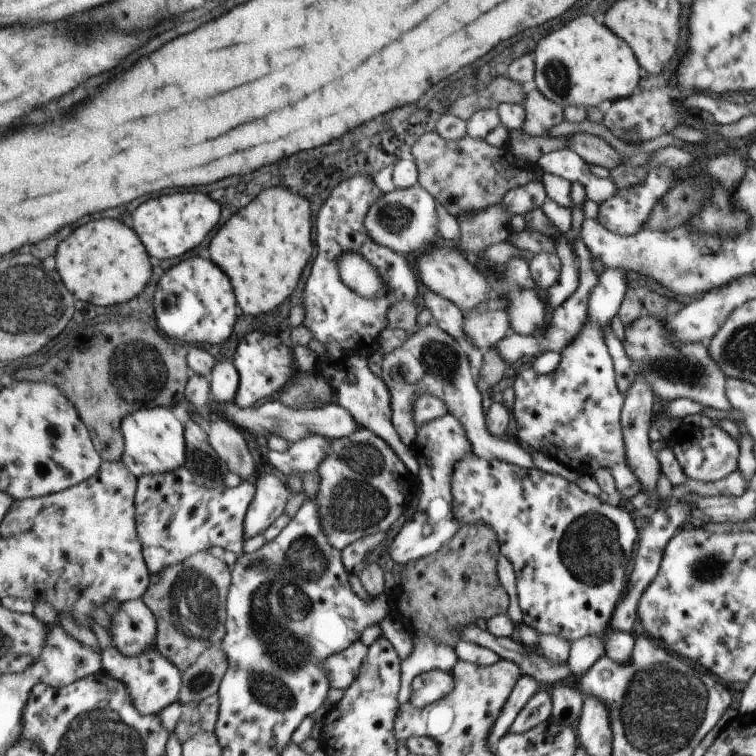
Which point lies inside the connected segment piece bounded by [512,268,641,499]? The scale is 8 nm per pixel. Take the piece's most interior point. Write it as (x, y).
(572, 414)

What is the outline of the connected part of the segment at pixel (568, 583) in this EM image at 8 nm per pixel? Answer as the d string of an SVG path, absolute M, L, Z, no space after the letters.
M475 454L461 458L452 473L451 486L457 522L461 525L478 522L495 532L500 553L513 568L521 622L525 626L531 626L537 634L555 635L567 641L577 641L581 636L597 636L605 642L604 655L609 660L619 664L631 660L634 637L609 626L625 590L625 566L637 540L633 520L623 508L601 502L559 475L536 467L524 469L503 460L485 460Z

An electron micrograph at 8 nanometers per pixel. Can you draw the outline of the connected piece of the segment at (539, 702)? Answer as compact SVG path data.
M545 691L536 692L527 700L525 706L519 710L519 714L508 728L511 734L521 734L533 728L539 722L550 718L550 696Z

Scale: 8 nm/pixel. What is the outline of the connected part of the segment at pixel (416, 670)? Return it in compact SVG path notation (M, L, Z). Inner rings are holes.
M421 632L412 635L408 647L412 648L411 652L401 655L399 662L400 683L397 693L399 705L409 702L411 682L417 674L430 670L441 670L450 674L451 668L459 660L455 656L454 649L439 642L431 642L429 636Z

